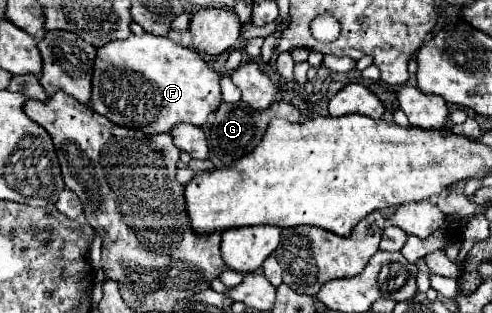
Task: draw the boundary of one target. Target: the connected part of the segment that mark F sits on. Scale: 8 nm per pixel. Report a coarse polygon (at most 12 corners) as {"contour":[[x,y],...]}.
{"contour":[[169,38],[97,48],[89,106],[111,122],[203,126],[219,74]]}

